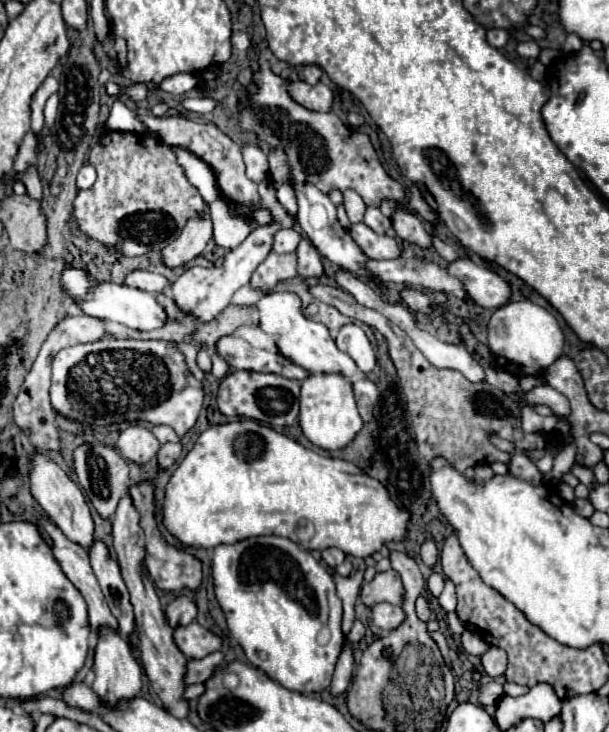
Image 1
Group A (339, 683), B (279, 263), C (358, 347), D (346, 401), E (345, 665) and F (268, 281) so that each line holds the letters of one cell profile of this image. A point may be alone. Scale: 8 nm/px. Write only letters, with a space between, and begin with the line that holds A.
A E
B F
C
D

